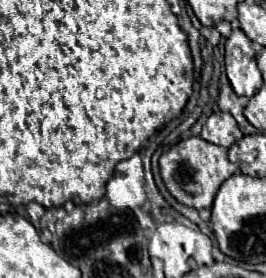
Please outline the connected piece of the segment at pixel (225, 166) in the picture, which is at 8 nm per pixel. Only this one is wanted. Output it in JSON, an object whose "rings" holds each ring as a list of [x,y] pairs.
{"rings":[[[200,136],[186,138],[160,156],[160,174],[162,174],[162,180],[168,188],[168,192],[180,204],[192,206],[196,210],[210,208],[220,184],[236,172],[238,172],[238,166],[228,160],[228,150],[222,146],[216,146],[216,144],[210,144],[210,142],[202,140]]]}

